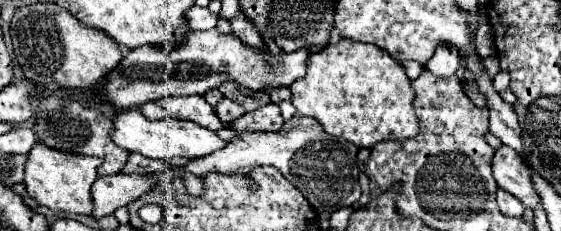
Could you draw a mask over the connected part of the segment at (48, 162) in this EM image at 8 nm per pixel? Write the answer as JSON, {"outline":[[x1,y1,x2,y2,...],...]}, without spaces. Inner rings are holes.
{"outline":[[36,143,28,153,26,169,24,169,24,185,28,195,38,203,52,211,70,213,70,215,92,215,92,183,96,181,96,167,102,163,100,157,84,157,62,153,42,143]]}

